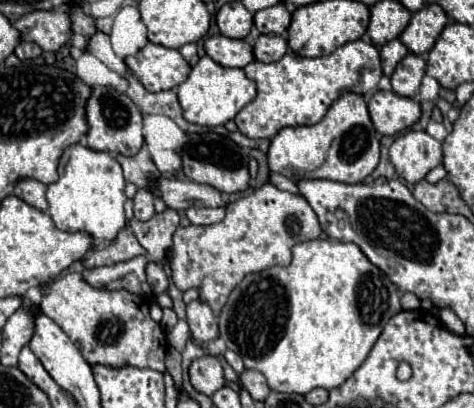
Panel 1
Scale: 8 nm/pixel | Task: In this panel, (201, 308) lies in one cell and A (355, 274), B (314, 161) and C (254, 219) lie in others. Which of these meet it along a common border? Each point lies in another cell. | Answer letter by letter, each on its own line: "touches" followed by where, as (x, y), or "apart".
A: touches (218, 327)
B: apart
C: touches (208, 306)

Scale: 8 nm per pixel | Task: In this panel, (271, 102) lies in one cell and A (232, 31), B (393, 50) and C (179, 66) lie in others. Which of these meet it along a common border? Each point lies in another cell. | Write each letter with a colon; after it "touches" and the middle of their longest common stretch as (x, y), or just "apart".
A: apart
B: touches (381, 62)
C: apart

